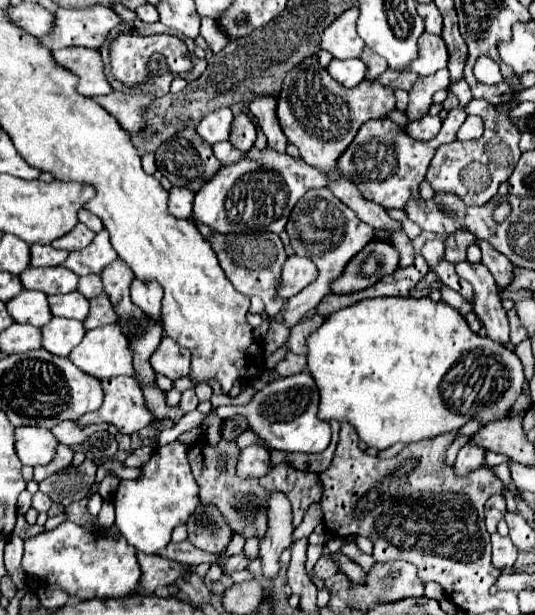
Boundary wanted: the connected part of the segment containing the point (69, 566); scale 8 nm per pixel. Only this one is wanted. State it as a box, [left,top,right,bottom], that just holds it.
[23,521,139,599]

